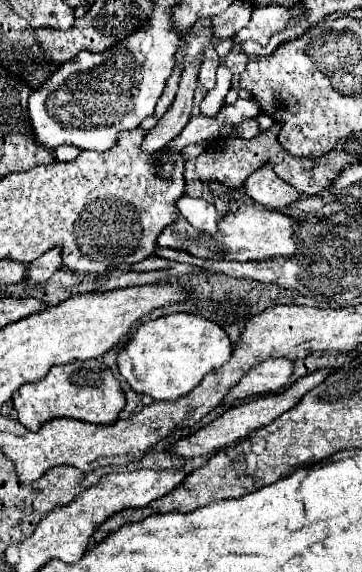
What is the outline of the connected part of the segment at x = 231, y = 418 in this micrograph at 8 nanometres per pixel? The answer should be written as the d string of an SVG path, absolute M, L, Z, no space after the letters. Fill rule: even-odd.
M321 368L321 370L315 370L315 372L311 372L311 374L303 376L303 378L299 378L295 384L291 384L289 388L285 388L285 390L279 392L279 394L267 394L267 396L261 396L261 398L257 398L257 400L239 404L239 406L227 410L227 412L225 412L223 416L219 416L217 420L213 420L209 426L197 430L195 434L191 434L191 436L187 436L187 438L181 438L181 440L173 446L171 452L179 454L179 456L183 456L183 458L197 458L197 456L213 454L213 452L217 452L219 448L225 448L225 446L229 446L229 444L235 444L235 442L247 438L249 432L271 424L271 422L273 422L275 418L279 418L283 412L291 410L291 408L303 398L305 392L309 392L309 390L315 388L315 386L319 386L329 374L331 374L329 368Z

